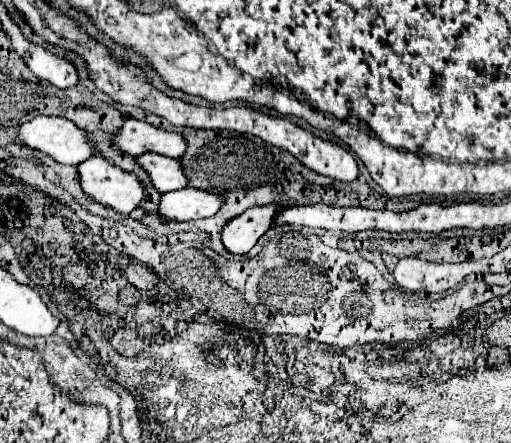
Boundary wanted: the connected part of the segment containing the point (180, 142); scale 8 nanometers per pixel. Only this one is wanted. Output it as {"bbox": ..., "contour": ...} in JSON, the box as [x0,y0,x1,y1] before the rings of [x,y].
{"bbox":[114,118,188,158],"contour":[[[128,118],[124,122],[114,142],[124,154],[132,154],[132,156],[140,156],[144,152],[158,152],[170,158],[178,158],[188,148],[186,138],[182,134],[162,130],[154,124],[136,118]]]}

